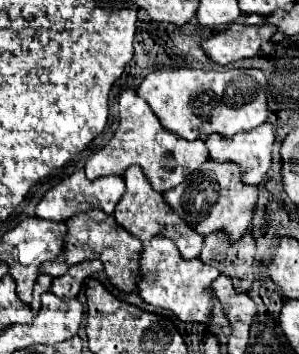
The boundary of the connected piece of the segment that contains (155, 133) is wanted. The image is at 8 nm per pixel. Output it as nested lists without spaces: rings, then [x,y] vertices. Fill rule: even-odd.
[[[125,90],[119,98],[119,128],[111,142],[87,160],[85,176],[89,180],[101,176],[123,176],[129,166],[141,166],[151,188],[163,194],[165,190],[181,184],[187,174],[199,170],[207,158],[205,142],[179,140],[179,136],[163,130],[157,116],[151,112],[151,108],[147,108],[147,102],[139,98],[135,90]]]

